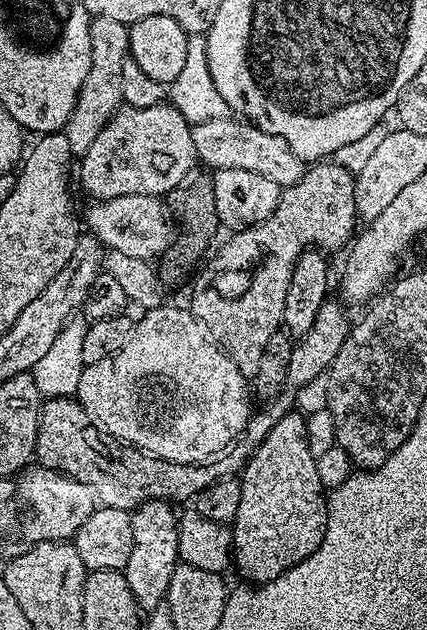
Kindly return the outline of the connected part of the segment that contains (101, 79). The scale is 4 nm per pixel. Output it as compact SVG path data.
M96 16L90 22L90 37L92 38L92 66L88 70L88 78L84 78L84 86L76 98L76 106L64 129L70 155L74 158L80 158L85 154L88 146L96 142L104 126L118 113L119 108L123 107L123 71L130 50L130 29L112 18Z

